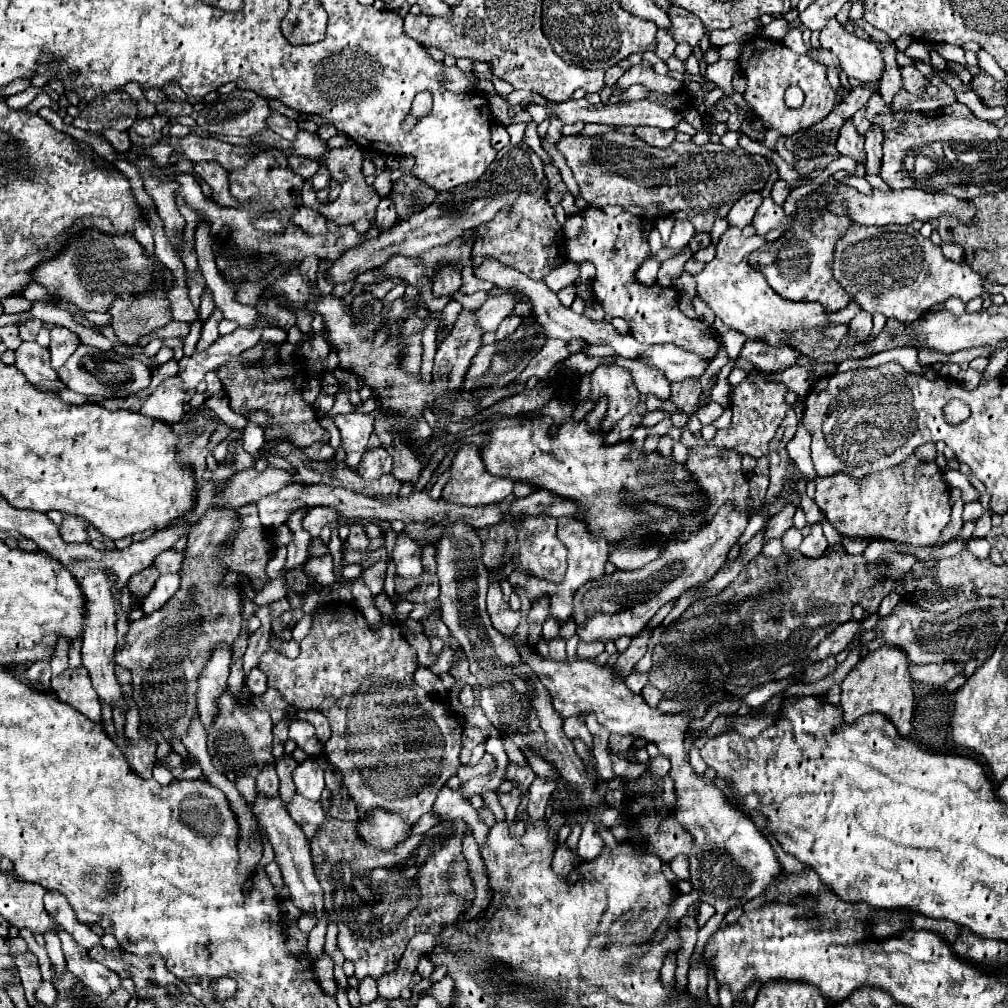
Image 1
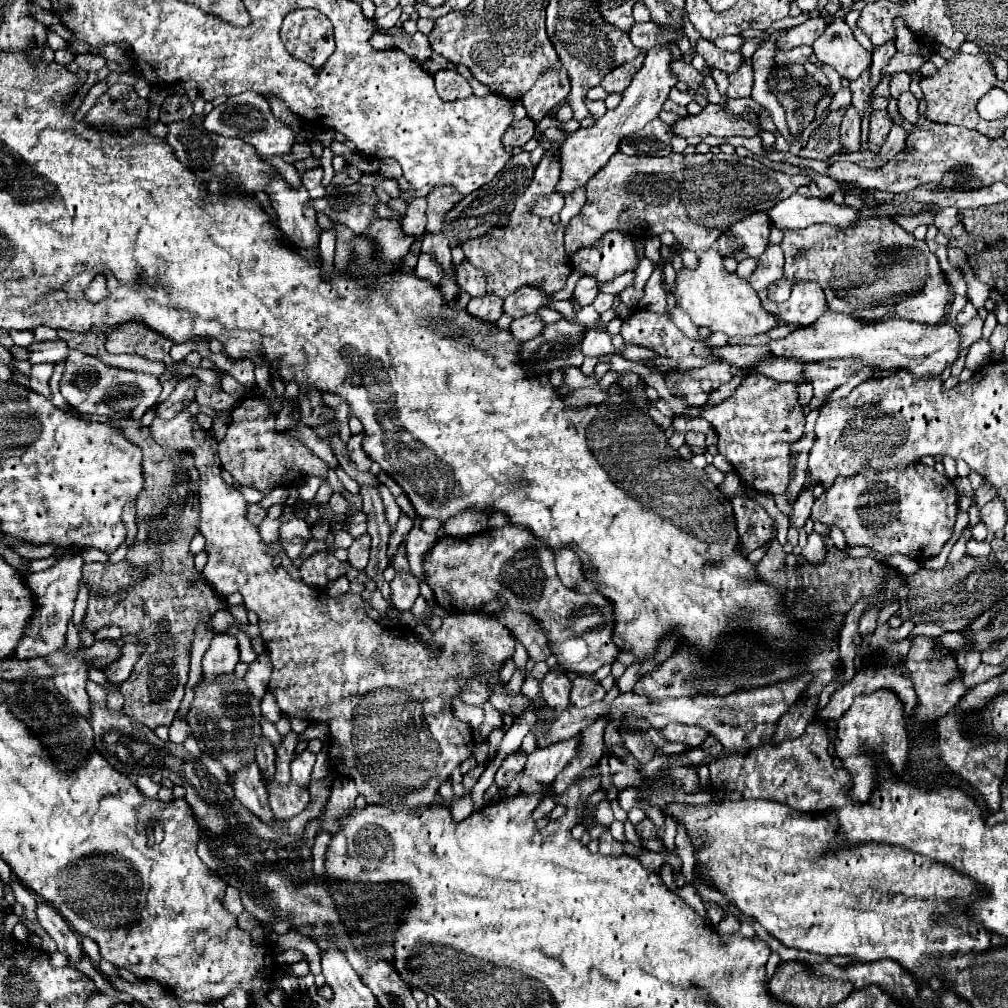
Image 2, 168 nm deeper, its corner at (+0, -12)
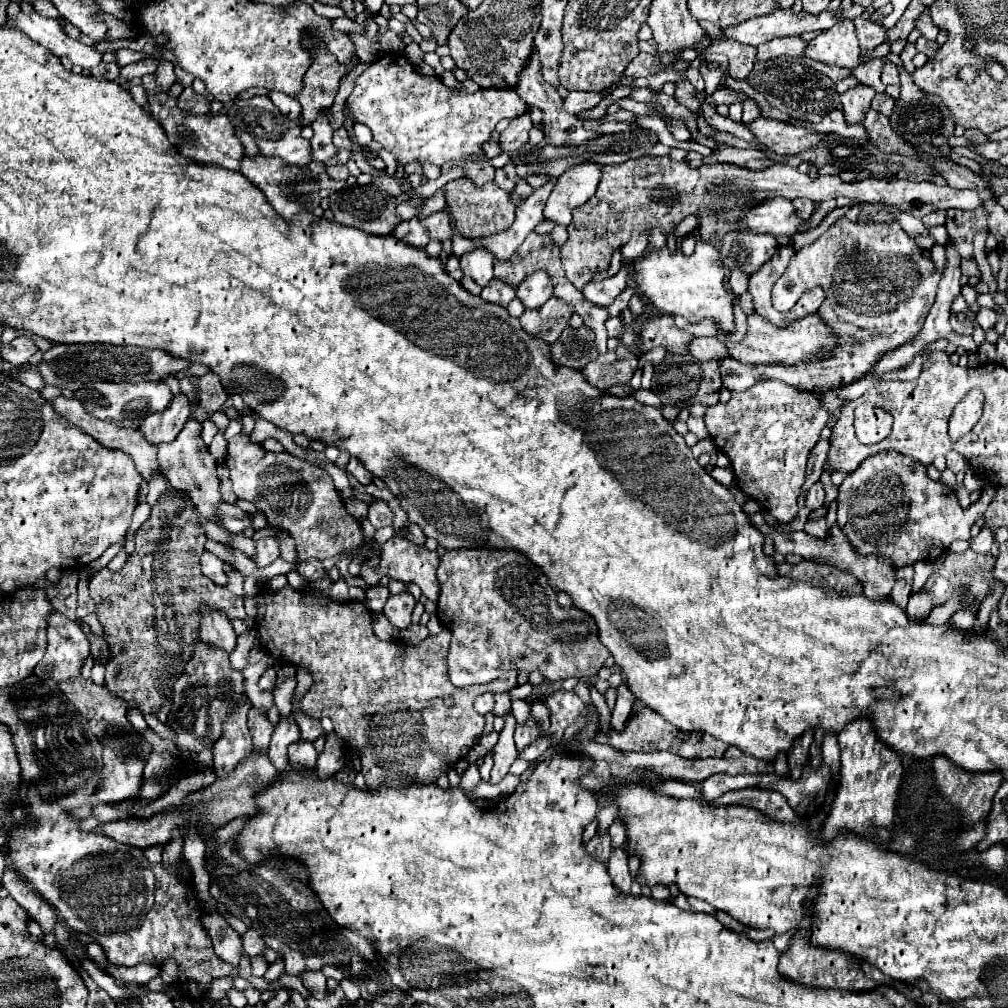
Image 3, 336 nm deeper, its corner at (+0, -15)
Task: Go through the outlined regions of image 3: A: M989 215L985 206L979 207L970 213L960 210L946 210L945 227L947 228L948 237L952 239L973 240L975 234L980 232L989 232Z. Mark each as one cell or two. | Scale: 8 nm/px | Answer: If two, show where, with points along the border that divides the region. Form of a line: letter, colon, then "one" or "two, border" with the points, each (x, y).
A: one

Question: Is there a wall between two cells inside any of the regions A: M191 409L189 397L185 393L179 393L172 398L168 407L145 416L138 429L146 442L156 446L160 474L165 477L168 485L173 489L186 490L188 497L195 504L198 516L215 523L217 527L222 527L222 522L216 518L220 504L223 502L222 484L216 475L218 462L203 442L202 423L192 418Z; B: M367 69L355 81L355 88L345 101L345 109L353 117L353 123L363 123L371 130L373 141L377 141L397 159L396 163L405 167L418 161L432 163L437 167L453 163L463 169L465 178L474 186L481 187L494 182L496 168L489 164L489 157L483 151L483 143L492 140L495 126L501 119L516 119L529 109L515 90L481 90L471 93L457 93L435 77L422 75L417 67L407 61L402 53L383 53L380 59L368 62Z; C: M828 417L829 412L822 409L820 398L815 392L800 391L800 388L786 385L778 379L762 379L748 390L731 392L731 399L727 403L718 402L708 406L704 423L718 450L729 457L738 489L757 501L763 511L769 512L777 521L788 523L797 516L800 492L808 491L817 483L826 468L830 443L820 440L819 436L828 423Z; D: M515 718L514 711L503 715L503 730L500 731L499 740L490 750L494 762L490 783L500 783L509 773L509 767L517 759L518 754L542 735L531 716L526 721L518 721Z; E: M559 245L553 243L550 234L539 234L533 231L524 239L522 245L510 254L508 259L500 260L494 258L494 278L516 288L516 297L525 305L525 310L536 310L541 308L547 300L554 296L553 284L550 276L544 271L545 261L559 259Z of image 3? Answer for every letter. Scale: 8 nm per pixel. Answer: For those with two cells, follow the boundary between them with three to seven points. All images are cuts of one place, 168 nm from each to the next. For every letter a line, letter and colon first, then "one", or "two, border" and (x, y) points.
A: two, border (191, 418), (169, 441), (159, 442), (155, 445)
B: one
C: two, border (819, 440), (810, 449), (808, 454), (801, 490)
D: two, border (519, 721), (513, 731), (513, 742), (518, 753)
E: two, border (542, 269), (537, 269), (529, 274), (516, 288)

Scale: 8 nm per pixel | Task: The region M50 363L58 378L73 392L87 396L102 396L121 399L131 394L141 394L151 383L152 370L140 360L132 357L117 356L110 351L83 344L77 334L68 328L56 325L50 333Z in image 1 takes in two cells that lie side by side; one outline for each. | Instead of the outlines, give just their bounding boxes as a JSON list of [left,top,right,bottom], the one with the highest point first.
[[48,325,82,371],[57,344,152,399]]

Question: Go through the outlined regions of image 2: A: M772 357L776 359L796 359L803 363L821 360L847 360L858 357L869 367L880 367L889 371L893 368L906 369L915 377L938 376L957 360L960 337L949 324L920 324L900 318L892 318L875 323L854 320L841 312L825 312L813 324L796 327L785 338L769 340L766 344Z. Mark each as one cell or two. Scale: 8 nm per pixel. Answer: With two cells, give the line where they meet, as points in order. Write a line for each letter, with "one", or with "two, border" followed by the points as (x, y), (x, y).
A: one

